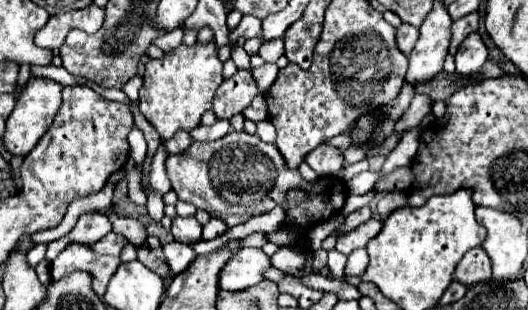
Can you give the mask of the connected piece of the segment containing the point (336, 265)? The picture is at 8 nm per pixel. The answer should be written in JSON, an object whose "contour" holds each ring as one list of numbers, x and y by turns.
{"contour":[[330,250,328,252,328,268,330,268,332,278,336,278,336,280,344,278,344,264,346,264,346,256,344,254,340,254,338,250]]}

